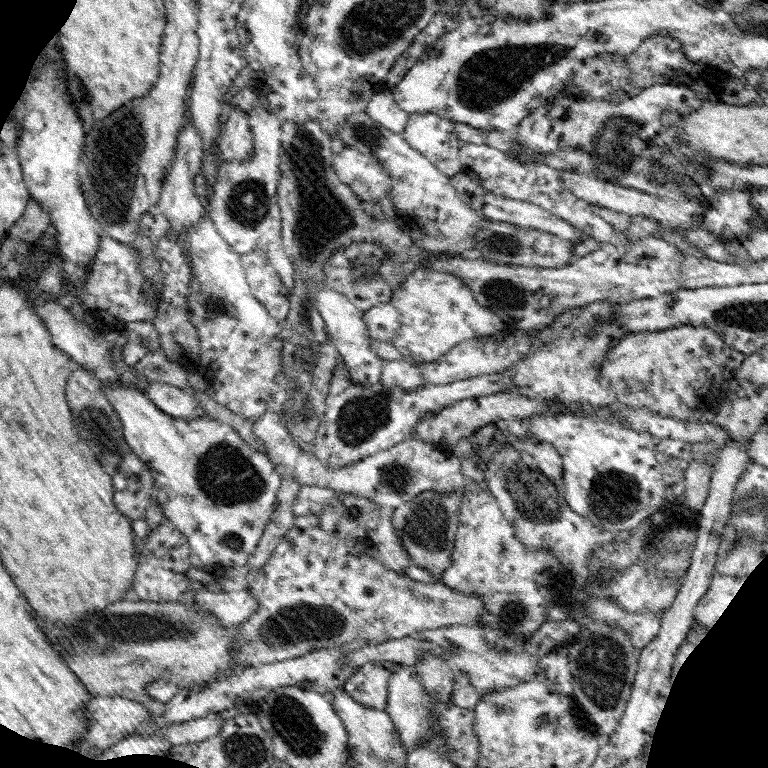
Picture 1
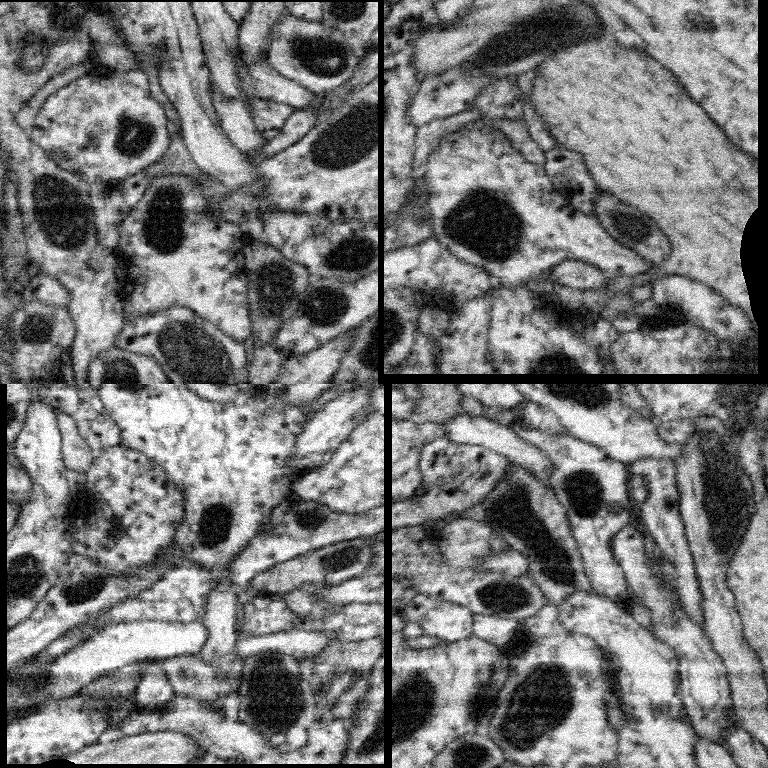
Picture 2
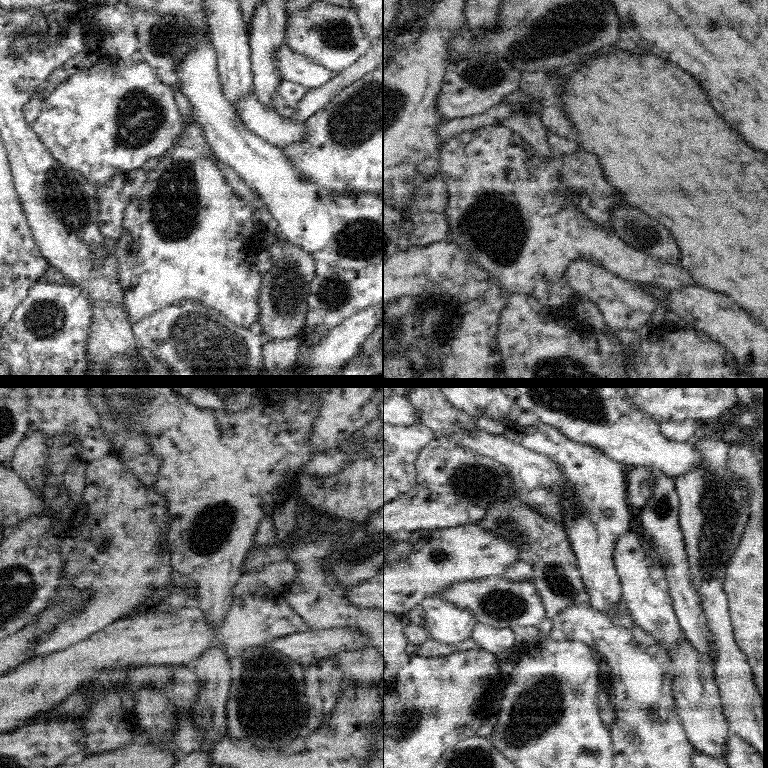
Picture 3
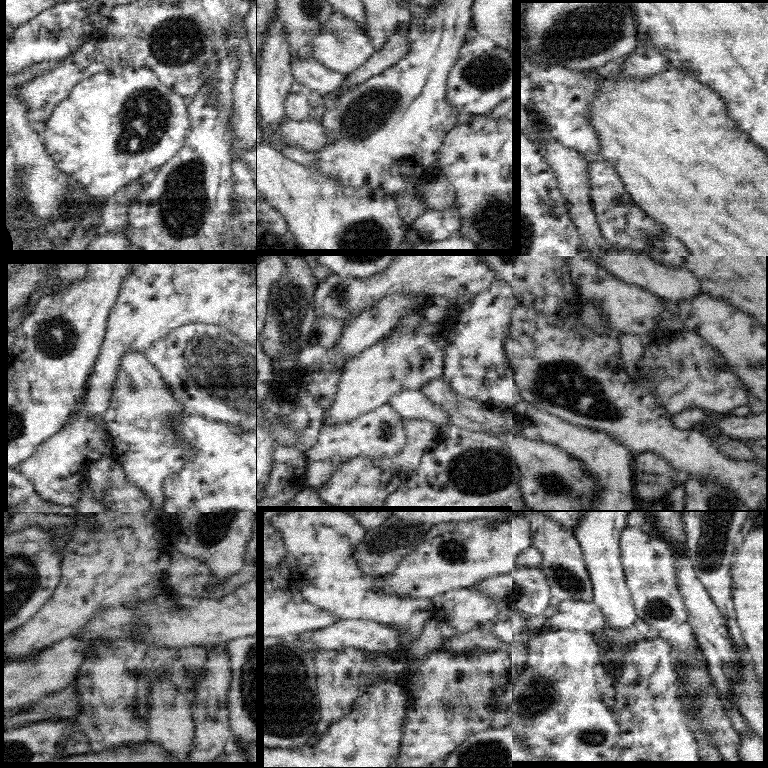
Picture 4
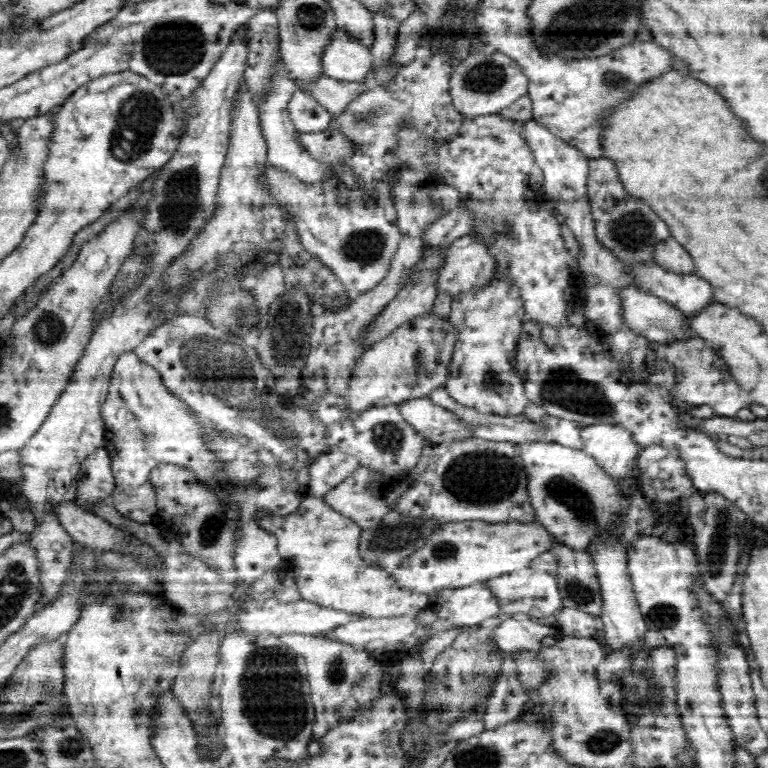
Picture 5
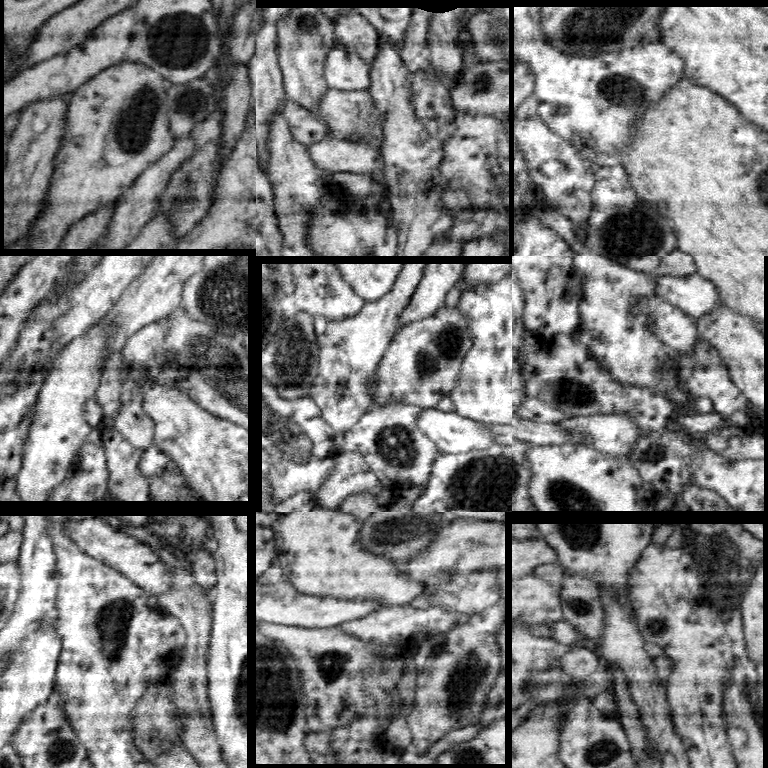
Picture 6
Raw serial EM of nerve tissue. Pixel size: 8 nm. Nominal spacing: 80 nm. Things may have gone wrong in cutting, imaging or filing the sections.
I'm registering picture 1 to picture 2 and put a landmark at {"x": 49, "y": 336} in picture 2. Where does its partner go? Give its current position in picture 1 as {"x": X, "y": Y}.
{"x": 660, "y": 561}

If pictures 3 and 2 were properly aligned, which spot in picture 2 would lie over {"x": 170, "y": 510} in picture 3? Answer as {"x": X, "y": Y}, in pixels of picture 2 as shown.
{"x": 175, "y": 504}

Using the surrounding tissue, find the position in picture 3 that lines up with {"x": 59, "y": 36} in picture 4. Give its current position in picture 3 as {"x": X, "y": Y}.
{"x": 51, "y": 32}

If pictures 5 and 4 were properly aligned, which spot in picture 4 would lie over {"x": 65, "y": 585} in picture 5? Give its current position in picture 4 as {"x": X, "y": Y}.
{"x": 68, "y": 578}

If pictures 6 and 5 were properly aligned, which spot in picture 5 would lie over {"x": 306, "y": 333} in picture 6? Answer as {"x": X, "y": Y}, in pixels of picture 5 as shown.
{"x": 300, "y": 326}

